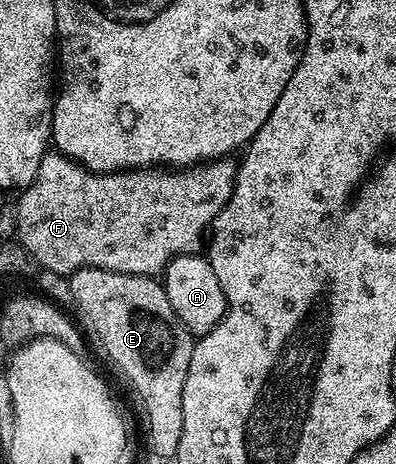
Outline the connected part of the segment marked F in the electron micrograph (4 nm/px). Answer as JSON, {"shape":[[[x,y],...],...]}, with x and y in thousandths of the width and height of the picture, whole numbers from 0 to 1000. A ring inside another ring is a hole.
{"shape":[[[144,323],[119,325],[114,341],[101,349],[101,366],[88,388],[68,405],[53,407],[45,431],[45,457],[40,455],[40,517],[56,534],[86,560],[98,580],[119,578],[126,586],[157,599],[172,599],[192,582],[205,578],[250,578],[275,586],[303,591],[343,591],[346,595],[407,597],[419,584],[424,565],[447,552],[492,550],[513,532],[515,511],[538,483],[543,470],[566,453],[566,444],[586,427],[591,384],[596,377],[593,347],[581,341],[533,345],[518,353],[482,358],[457,366],[432,366],[419,358],[386,362],[331,362],[316,371],[235,371],[210,353],[194,353],[189,345],[174,345]]]}

